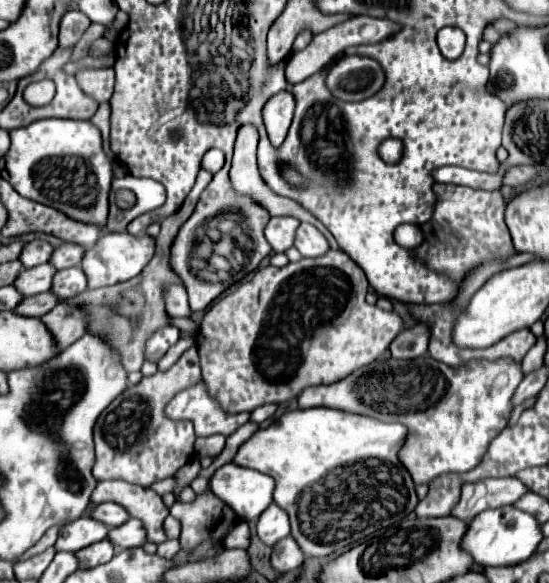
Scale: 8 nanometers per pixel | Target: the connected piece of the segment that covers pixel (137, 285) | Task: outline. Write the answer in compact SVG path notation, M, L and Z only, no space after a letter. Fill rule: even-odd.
M200 170L198 178L196 178L196 184L194 184L192 192L186 196L180 210L162 220L160 234L156 236L154 258L148 262L146 270L142 270L142 274L138 278L132 278L128 282L120 282L120 284L114 284L114 286L106 286L106 288L100 288L100 290L86 290L84 294L68 300L68 304L82 302L82 306L90 310L90 314L92 314L90 330L94 330L94 332L98 330L98 334L102 332L102 336L106 334L106 330L114 330L114 334L118 334L118 338L122 340L118 350L120 350L120 356L122 356L122 364L126 366L128 372L134 372L134 370L142 368L144 348L146 348L146 340L150 338L150 334L154 334L162 326L168 326L168 314L166 314L166 308L164 308L162 288L166 284L182 284L180 278L172 272L172 268L168 264L170 246L172 246L172 240L174 240L178 228L188 220L188 216L192 214L192 210L194 210L194 206L200 198L200 192L208 186L210 180L212 180L212 174L206 172L206 170Z

